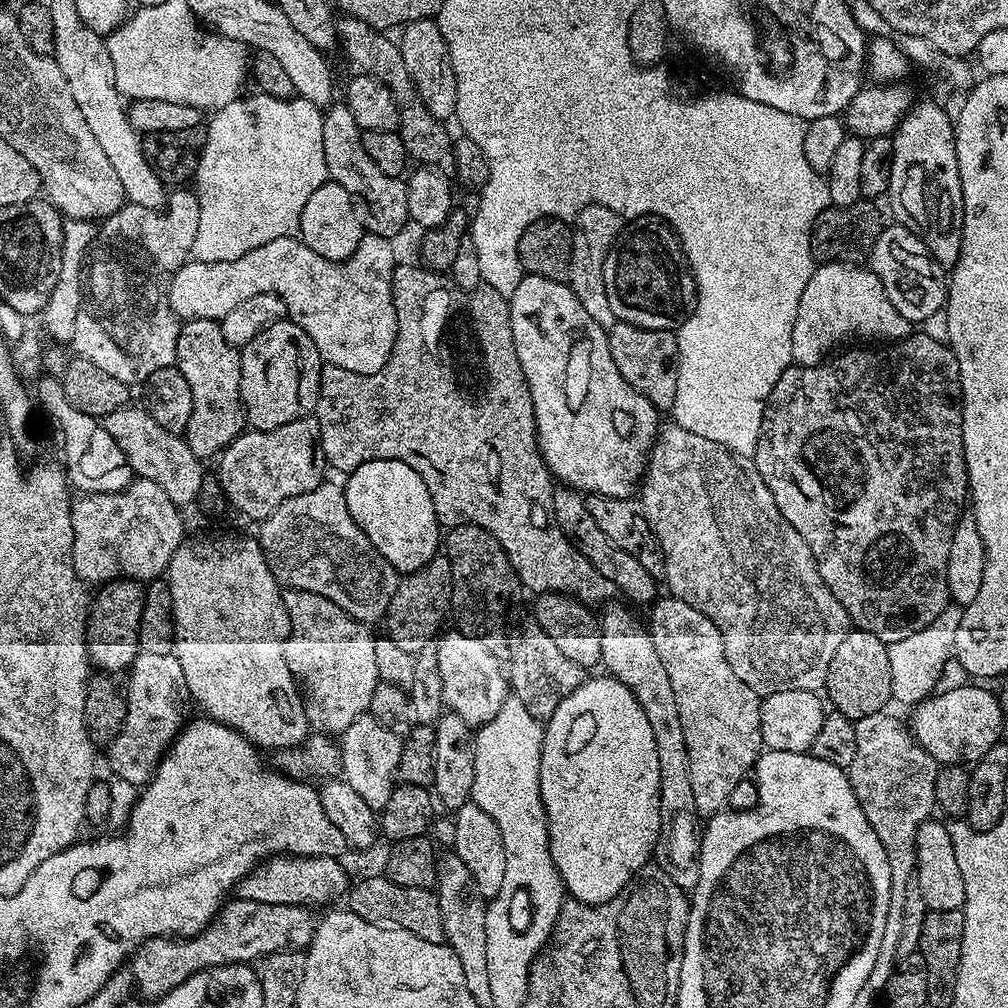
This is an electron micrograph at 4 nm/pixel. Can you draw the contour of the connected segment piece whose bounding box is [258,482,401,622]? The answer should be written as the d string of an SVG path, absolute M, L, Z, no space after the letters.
M328 483L282 502L259 525L260 548L281 589L322 594L361 622L383 621L401 577L350 518L343 487Z

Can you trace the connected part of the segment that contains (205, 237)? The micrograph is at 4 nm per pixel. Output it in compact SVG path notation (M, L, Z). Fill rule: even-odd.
M245 95L215 109L211 113L212 121L206 124L204 149L194 177L194 191L200 199L200 221L192 256L202 262L242 258L242 254L266 242L274 242L274 238L293 235L300 227L306 202L329 179L323 154L321 109L309 100L279 100L273 96L255 95Z

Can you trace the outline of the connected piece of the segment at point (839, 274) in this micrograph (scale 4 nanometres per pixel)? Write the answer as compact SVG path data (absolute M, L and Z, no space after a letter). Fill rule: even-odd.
M816 264L810 274L810 282L806 282L806 290L802 290L798 314L794 314L790 350L793 361L805 368L821 363L829 354L845 346L857 342L895 342L906 339L913 331L914 325L902 318L902 314L894 310L890 298L886 298L886 290L871 267Z

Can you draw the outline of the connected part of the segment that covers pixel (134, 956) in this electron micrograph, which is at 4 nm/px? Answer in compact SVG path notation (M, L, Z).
M239 898L229 899L219 905L216 917L196 936L150 936L136 945L130 956L130 971L135 991L140 991L144 998L159 998L203 968L218 964L256 962L259 956L267 958L274 952L307 949L318 923L317 917L312 917L312 912L311 907L302 904L271 904Z

